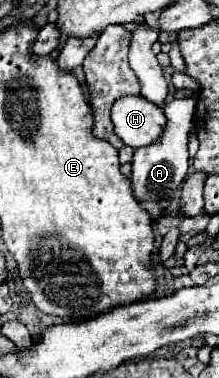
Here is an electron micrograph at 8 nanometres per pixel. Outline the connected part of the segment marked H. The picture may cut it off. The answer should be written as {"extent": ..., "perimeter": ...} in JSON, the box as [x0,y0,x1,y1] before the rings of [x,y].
{"extent":[111,95,167,149],"perimeter":[[[125,95],[117,99],[111,111],[111,119],[115,133],[123,139],[125,145],[133,149],[159,141],[167,125],[163,109],[149,103],[141,95]]]}

